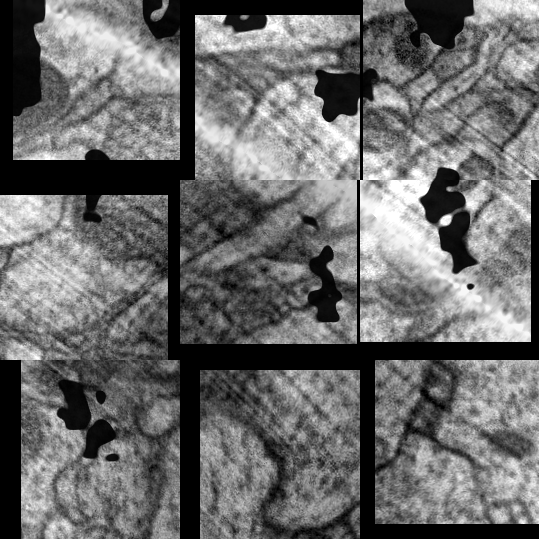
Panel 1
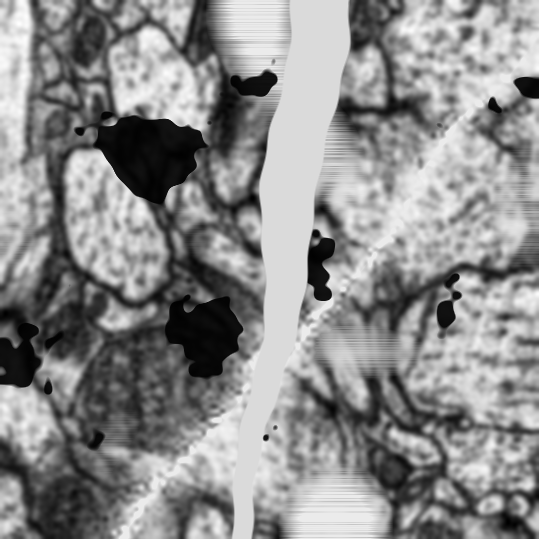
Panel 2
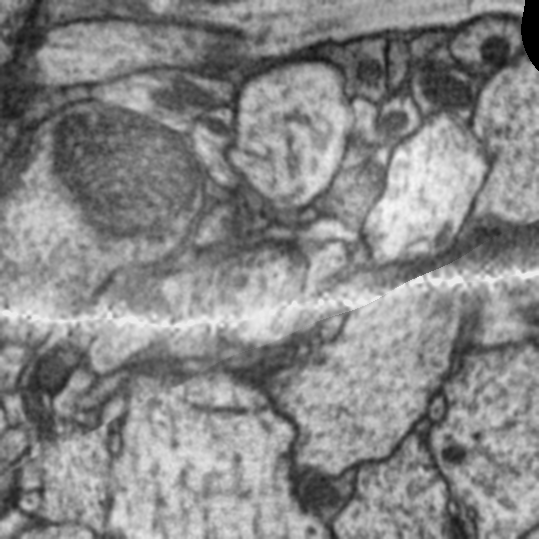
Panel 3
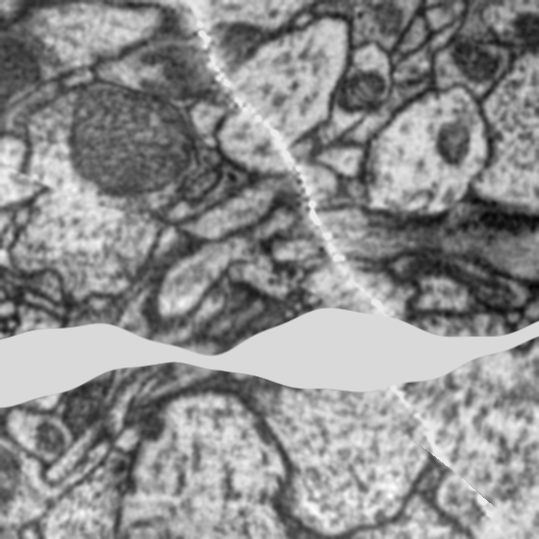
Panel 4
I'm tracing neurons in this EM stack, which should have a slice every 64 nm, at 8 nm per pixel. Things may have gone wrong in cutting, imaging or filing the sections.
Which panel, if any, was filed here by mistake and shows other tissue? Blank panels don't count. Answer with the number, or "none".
none

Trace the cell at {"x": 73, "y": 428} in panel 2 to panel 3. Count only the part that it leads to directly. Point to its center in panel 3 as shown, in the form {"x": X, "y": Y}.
{"x": 78, "y": 94}

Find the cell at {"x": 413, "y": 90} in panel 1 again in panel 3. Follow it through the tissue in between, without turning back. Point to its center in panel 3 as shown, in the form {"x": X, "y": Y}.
{"x": 398, "y": 58}

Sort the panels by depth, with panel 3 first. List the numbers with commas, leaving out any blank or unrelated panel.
3, 2, 4, 1

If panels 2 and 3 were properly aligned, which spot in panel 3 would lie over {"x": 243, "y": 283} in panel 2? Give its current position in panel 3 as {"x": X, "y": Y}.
{"x": 234, "y": 294}

